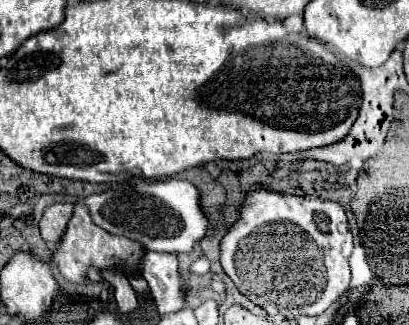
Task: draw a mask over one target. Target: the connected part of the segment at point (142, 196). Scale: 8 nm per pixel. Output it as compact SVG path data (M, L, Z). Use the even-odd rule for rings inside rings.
M165 179L165 181L141 181L123 189L109 189L99 195L85 197L85 207L93 223L111 235L123 235L131 241L139 241L141 247L149 251L167 253L191 253L193 247L205 237L209 219L201 209L199 191L193 183L185 179Z

